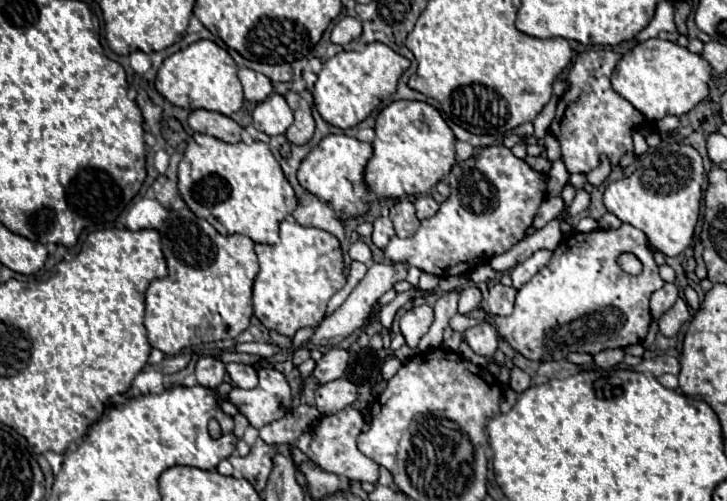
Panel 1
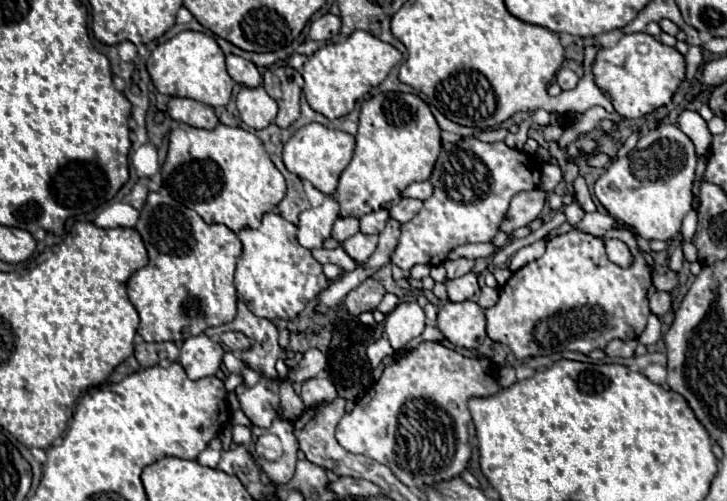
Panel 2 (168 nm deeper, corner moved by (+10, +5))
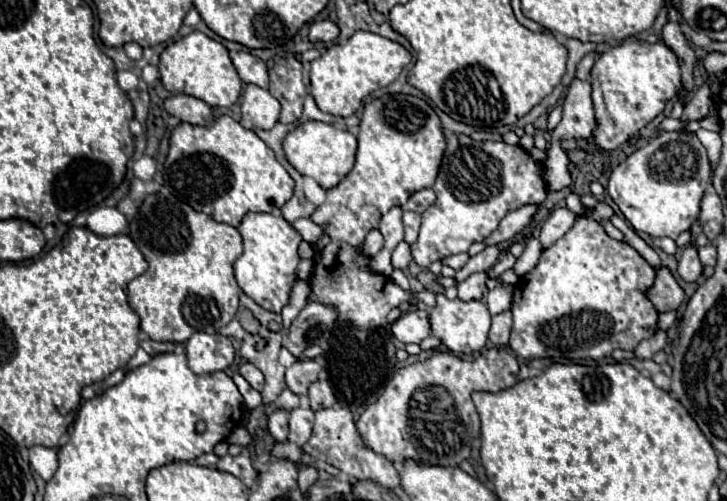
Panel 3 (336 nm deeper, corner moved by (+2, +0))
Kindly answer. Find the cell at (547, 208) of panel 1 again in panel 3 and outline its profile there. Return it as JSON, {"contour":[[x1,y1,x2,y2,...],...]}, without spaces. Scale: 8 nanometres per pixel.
{"contour":[[523,205,521,209,515,209,511,213,507,213,503,217,503,221,499,223,497,231,493,231,485,239,485,245,497,245,501,241,513,241,517,235,521,235,525,231,525,227,531,223,537,209,539,209,539,205]]}

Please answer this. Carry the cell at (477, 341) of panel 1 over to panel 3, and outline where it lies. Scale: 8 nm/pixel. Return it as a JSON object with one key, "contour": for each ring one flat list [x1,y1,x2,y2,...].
{"contour":[[437,295,437,307,431,311,431,331,443,345,453,353,475,353,481,351,487,343,487,333,491,325,491,313,481,301,463,303,459,299,449,301,445,295]]}

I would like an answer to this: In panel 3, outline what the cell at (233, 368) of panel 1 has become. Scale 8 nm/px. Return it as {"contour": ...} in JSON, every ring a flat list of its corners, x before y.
{"contour":[[241,363,241,365,239,365,239,373,245,377,245,381,247,381,253,389,257,389,257,391,263,389,265,379,263,379,263,373,261,373,255,365,251,365,251,363]]}

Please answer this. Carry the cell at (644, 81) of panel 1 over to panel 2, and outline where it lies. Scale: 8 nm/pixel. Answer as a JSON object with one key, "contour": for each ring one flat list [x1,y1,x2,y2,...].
{"contour":[[645,32,627,34,615,46,597,52,591,72,595,84,611,100,615,112,625,120,635,120,671,102,675,90,685,78,685,58,675,48,665,46]]}

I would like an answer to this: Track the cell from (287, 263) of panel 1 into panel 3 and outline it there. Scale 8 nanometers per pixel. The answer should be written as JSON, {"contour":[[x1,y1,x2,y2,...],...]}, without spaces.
{"contour":[[247,213,239,225,239,233,243,237,243,253,235,261,235,277,241,291,263,309,281,313,297,283,297,265,301,261,297,249,303,241,301,235,283,217,269,213]]}

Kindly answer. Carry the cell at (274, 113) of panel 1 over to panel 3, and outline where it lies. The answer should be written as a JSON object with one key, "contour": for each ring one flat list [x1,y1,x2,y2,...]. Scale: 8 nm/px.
{"contour":[[247,85,241,97,241,115,245,119,251,119,253,127,273,129,273,125,279,121,279,113,281,105,267,89,261,89,257,85]]}

